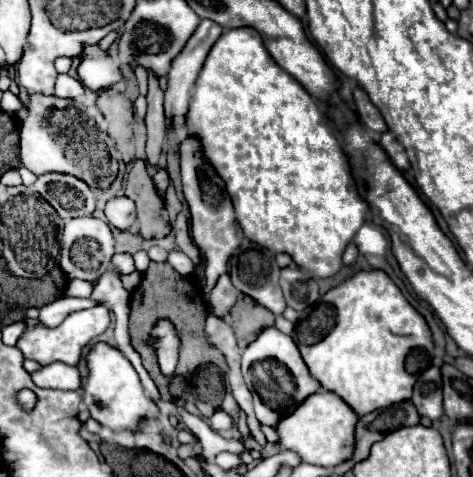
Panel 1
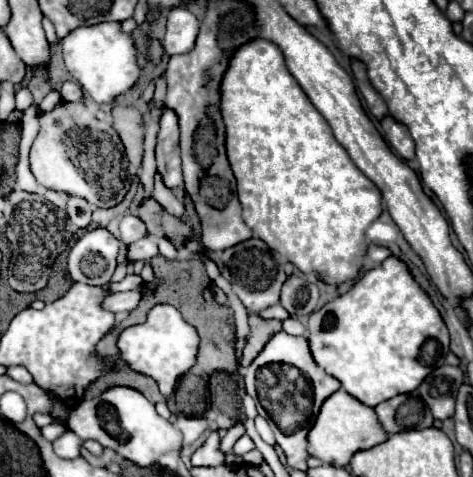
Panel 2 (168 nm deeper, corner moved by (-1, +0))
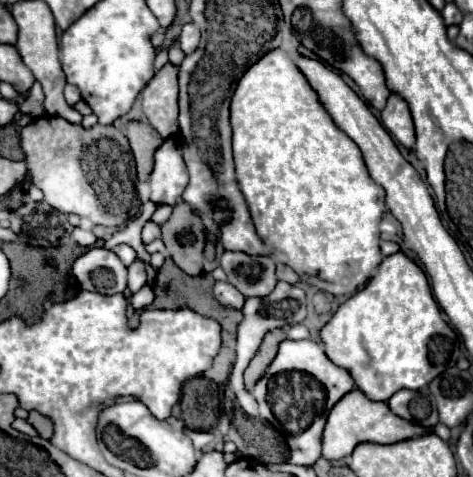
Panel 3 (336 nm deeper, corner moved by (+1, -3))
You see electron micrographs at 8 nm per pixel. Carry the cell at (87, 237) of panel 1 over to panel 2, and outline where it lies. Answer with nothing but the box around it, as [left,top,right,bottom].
[69,226,119,286]

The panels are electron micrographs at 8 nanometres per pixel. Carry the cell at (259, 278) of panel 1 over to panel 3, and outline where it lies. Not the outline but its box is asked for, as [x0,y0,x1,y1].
[221,251,277,297]

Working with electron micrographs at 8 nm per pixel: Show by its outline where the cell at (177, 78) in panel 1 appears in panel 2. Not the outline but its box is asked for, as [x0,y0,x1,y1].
[157,108,183,188]

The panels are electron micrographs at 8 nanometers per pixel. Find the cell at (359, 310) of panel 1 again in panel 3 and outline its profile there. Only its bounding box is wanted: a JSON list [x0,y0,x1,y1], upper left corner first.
[321,251,457,401]

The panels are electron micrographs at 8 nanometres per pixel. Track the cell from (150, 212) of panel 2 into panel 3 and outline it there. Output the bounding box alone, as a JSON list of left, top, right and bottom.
[161,201,205,275]

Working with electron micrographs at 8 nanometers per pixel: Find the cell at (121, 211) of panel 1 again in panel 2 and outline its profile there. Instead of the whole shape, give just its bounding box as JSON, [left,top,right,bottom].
[117,216,147,264]

